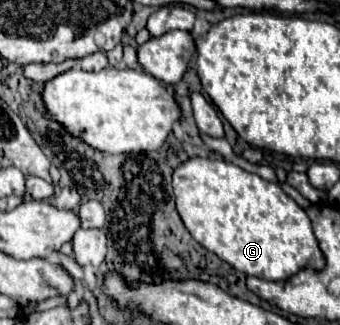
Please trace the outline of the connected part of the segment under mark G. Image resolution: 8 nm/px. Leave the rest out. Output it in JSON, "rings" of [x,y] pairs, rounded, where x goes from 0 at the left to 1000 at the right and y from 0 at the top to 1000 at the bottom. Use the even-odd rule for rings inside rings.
{"rings":[[[562,483],[509,526],[509,588],[521,649],[568,735],[697,834],[832,865],[903,815],[950,822],[903,655],[815,563],[674,495]]]}

